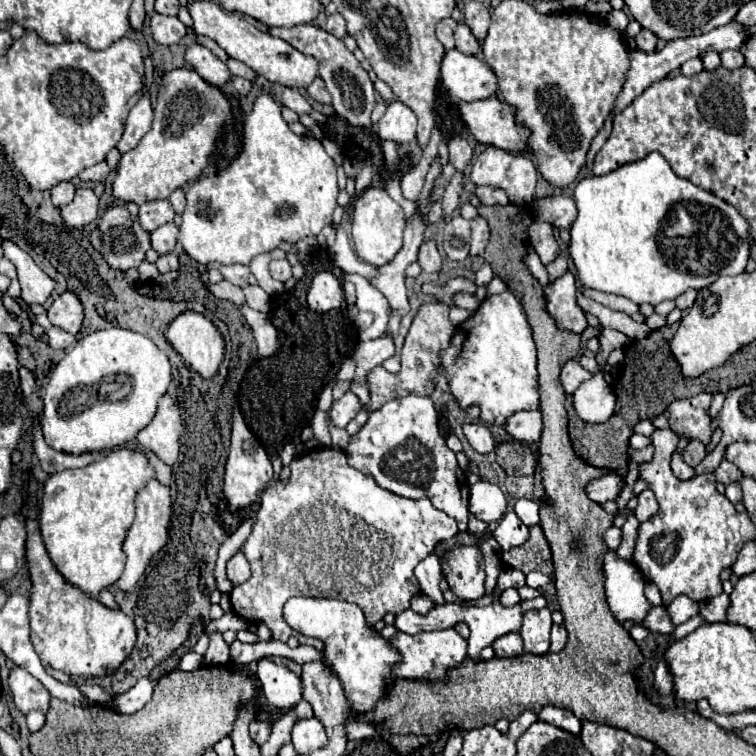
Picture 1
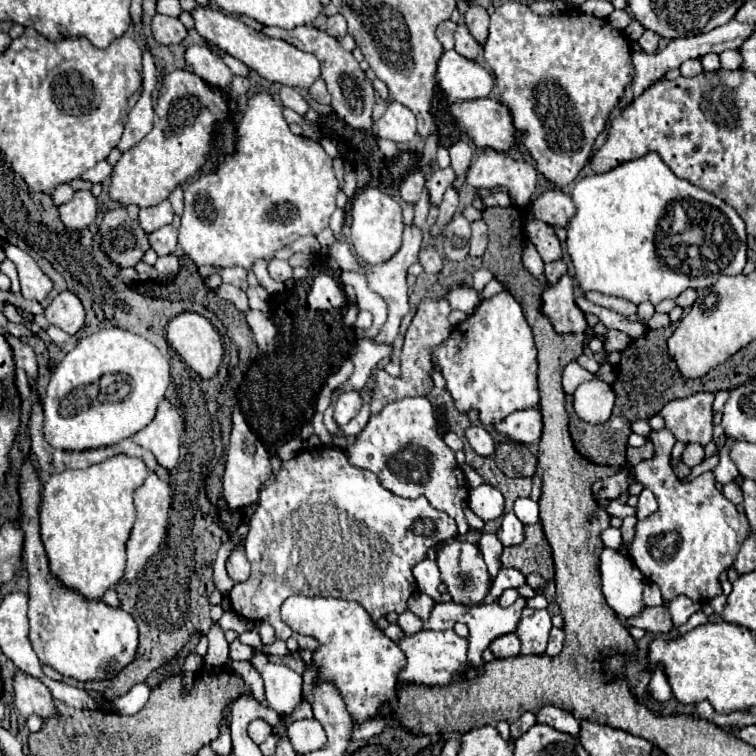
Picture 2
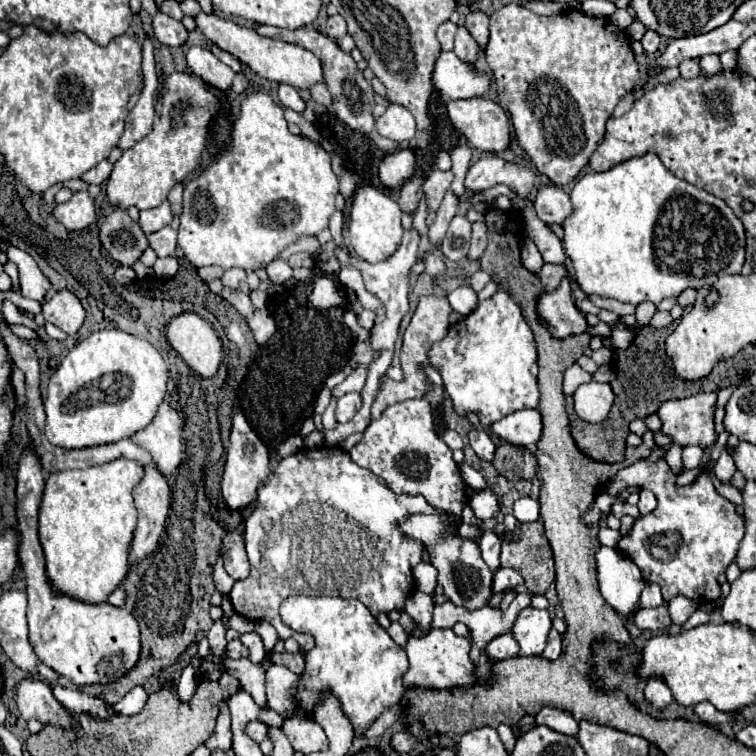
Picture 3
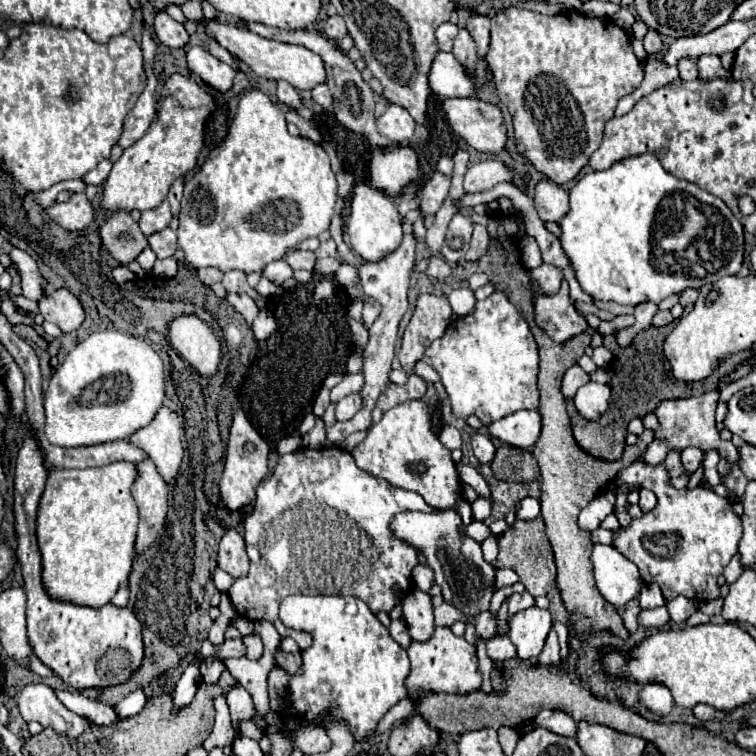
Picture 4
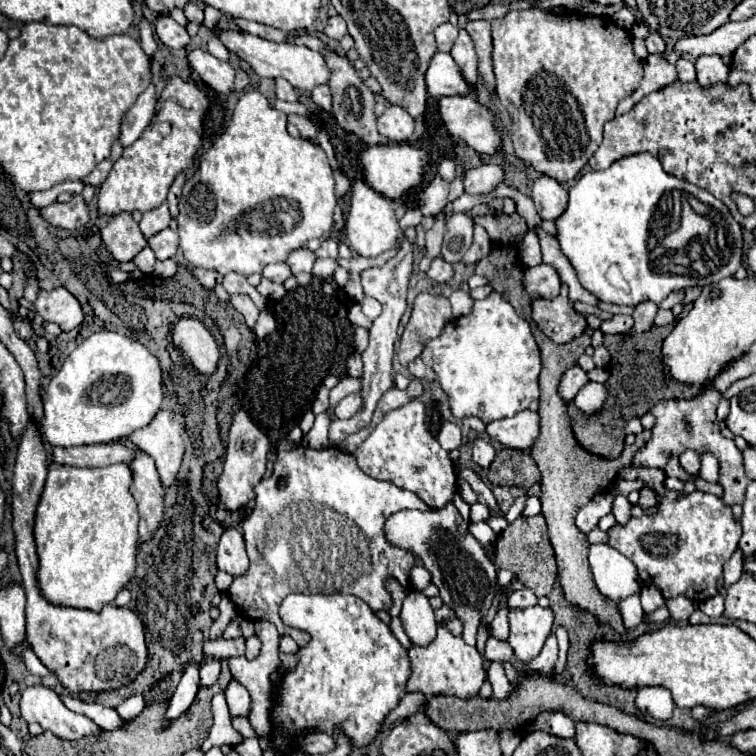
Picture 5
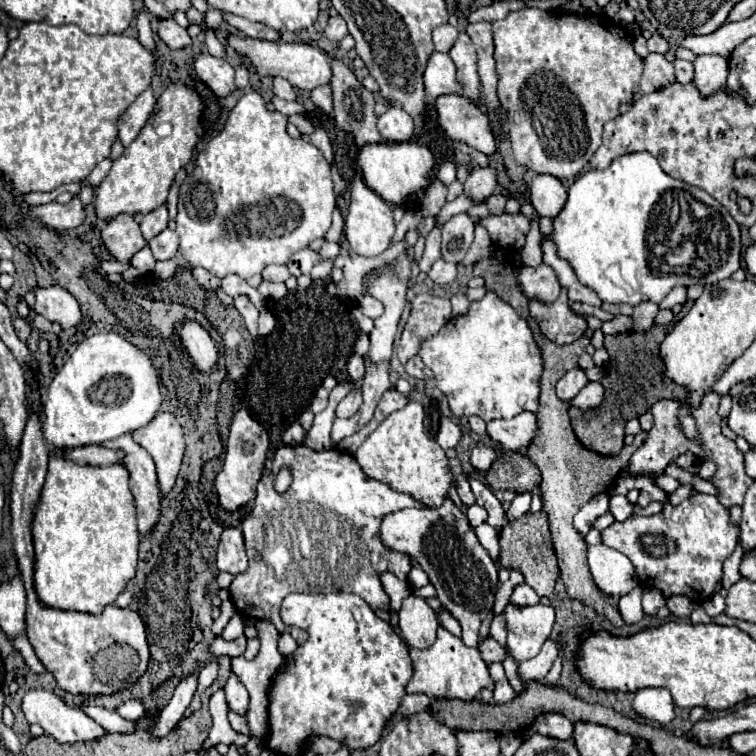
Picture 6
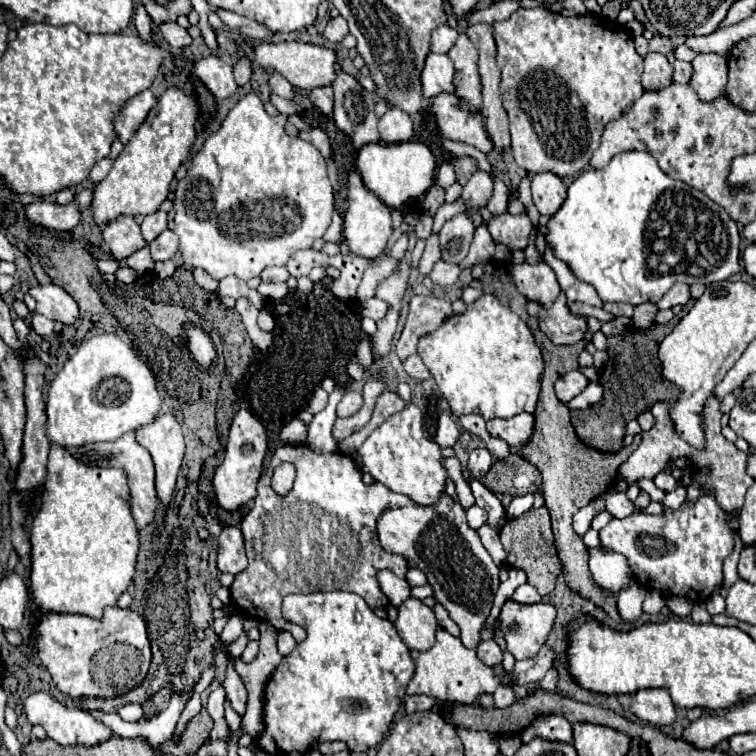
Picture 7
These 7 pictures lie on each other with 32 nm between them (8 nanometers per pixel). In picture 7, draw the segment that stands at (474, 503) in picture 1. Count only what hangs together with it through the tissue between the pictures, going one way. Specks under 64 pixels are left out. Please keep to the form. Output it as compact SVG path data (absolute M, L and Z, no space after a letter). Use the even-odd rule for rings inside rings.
M476 504L472 506L472 508L468 508L466 510L466 516L468 516L468 526L470 528L480 528L482 524L486 524L486 510L482 510L482 508L478 508Z

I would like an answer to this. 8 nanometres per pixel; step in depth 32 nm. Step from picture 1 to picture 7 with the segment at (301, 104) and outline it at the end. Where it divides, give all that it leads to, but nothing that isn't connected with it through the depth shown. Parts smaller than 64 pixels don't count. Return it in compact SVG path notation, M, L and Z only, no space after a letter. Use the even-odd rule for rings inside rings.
M270 74L270 86L272 86L272 92L286 98L286 100L292 100L294 98L294 90L292 90L292 84L282 78L280 74Z

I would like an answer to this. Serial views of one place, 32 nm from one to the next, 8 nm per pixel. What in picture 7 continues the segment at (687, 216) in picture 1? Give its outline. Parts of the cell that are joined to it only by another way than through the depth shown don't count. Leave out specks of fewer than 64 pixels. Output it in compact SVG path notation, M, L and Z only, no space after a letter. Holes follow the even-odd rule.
M622 152L606 168L582 172L568 186L568 196L556 216L550 218L548 228L546 242L554 248L556 258L564 260L578 280L594 286L604 302L628 302L632 306L658 302L678 282L688 286L714 284L742 270L740 232L730 214L704 192L664 174L648 152ZM664 224L672 226L668 238L664 238Z

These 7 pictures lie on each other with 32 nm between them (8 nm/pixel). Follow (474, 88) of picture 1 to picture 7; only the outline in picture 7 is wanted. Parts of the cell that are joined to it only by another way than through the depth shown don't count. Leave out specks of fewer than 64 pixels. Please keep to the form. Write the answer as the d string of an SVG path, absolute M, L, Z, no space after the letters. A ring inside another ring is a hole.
M430 54L422 70L422 94L424 98L438 96L442 92L454 92L454 64L446 54Z

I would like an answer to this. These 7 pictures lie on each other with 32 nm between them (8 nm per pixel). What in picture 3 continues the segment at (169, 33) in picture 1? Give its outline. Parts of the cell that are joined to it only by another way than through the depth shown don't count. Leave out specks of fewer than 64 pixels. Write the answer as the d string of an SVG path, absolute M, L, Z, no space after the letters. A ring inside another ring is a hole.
M158 12L154 16L154 22L152 22L152 28L154 28L154 36L160 44L166 44L166 46L180 46L186 42L188 38L188 30L182 26L180 20L174 20L162 12Z

